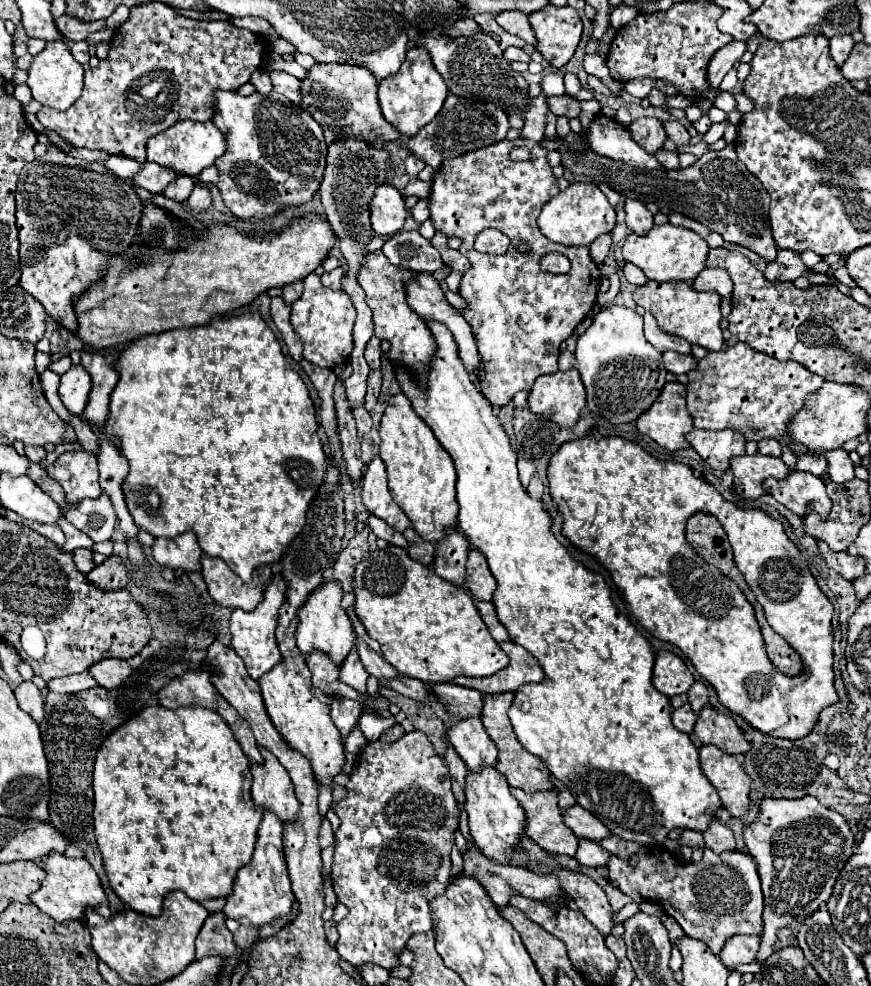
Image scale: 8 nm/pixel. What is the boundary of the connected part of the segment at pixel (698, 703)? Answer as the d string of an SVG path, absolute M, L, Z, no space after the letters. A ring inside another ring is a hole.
M694 682L692 688L688 690L688 704L692 706L694 712L700 712L700 708L704 708L708 702L708 690L702 682Z

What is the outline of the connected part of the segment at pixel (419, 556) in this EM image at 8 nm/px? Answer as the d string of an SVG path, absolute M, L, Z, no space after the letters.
M408 528L404 532L404 538L408 540L408 554L412 560L418 560L420 564L424 566L432 566L432 560L434 560L434 544L420 538L420 534L414 530L414 528Z

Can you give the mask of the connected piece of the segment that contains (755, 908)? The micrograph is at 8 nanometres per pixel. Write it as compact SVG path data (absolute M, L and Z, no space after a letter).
M656 844L640 852L640 858L634 856L634 860L610 856L606 868L608 878L626 896L634 902L658 902L662 910L682 926L686 936L702 940L714 954L718 954L724 942L734 934L758 936L762 932L762 890L750 854L736 850L716 854L706 848L700 862L682 862L662 844Z

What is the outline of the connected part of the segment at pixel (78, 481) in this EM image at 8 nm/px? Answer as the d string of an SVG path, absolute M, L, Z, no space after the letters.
M64 452L46 472L66 490L68 504L76 504L84 498L98 498L102 492L98 484L98 460L92 452Z

